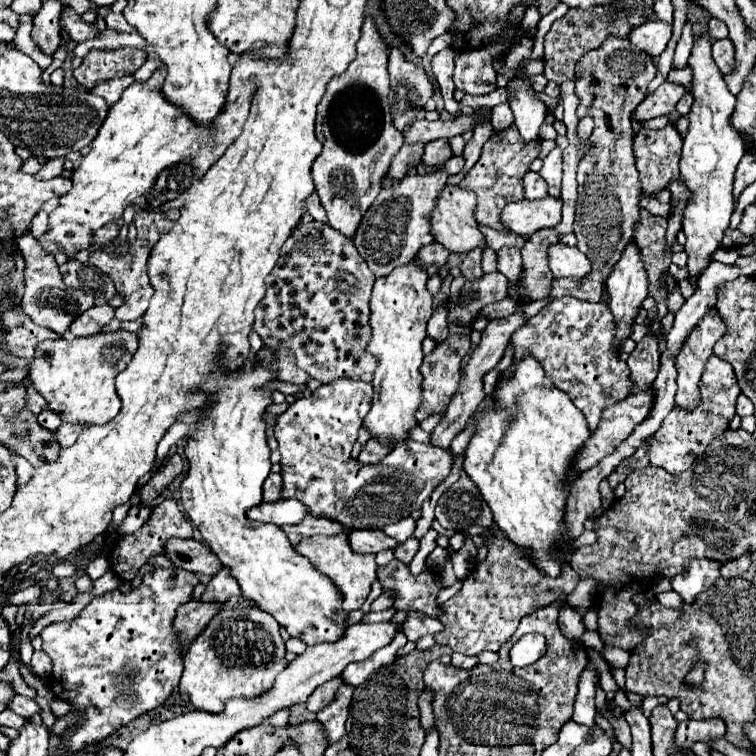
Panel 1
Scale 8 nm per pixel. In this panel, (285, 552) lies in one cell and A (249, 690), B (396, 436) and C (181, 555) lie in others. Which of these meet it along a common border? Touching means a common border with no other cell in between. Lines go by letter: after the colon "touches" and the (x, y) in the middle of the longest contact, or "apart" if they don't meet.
A: touches (269, 614)
B: apart
C: touches (213, 552)

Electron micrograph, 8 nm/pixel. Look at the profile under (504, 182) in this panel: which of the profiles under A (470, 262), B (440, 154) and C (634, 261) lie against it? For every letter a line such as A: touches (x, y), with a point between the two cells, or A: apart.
A: apart
B: apart
C: apart

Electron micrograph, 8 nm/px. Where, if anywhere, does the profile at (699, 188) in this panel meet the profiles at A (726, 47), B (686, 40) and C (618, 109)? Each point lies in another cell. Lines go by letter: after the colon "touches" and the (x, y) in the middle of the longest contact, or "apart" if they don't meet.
A: touches (714, 60)
B: touches (691, 51)
C: apart

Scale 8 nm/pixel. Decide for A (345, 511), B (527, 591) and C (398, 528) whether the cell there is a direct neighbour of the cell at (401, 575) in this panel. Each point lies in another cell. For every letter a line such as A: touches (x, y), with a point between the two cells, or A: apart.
A: apart
B: touches (443, 611)
C: apart

